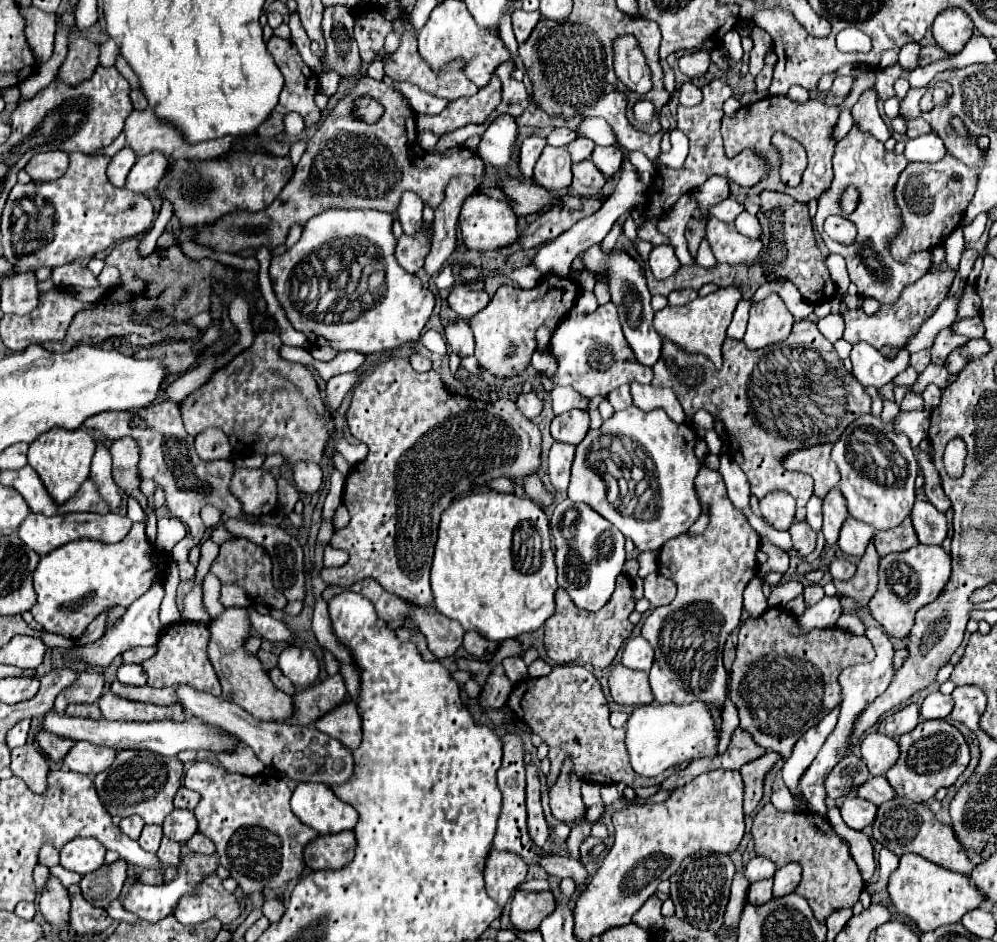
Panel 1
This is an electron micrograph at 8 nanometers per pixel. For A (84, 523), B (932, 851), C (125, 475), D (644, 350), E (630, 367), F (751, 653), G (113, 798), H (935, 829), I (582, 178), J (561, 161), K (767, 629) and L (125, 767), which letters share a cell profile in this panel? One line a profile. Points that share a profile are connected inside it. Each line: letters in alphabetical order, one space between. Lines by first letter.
A
B H
C
D
E
F K
G L
I
J

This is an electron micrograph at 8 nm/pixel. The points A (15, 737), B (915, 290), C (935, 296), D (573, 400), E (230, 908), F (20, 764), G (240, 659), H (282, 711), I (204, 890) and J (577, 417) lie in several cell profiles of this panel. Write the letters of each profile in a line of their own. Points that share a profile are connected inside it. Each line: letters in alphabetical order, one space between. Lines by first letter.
A
B C
D
E I
F
G H
J

